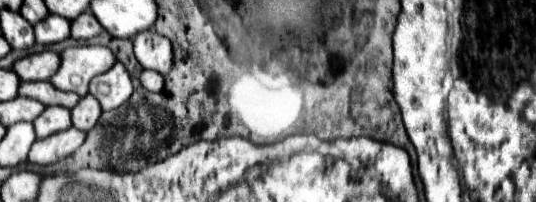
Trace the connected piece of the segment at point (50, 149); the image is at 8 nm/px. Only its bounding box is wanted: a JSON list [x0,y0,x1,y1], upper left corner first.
[28,127,86,165]

